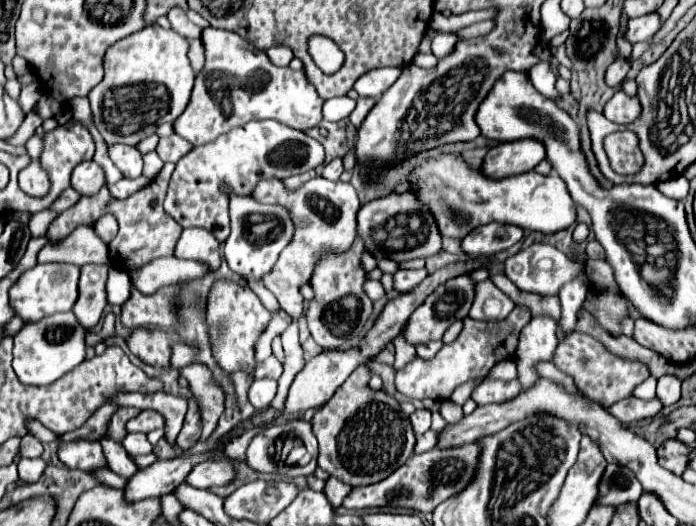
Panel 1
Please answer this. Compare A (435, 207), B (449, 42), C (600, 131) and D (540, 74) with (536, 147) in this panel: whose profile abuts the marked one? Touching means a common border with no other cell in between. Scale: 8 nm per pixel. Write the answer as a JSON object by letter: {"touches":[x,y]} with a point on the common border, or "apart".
{"A":{"touches":[504,177]},"B":"apart","C":"apart","D":"apart"}

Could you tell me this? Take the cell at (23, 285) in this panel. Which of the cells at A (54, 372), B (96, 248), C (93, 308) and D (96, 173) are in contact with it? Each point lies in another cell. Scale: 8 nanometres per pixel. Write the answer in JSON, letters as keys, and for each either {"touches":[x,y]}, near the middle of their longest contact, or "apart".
{"A":{"touches":[49,315]},"B":{"touches":[60,262]},"C":{"touches":[78,289]},"D":"apart"}

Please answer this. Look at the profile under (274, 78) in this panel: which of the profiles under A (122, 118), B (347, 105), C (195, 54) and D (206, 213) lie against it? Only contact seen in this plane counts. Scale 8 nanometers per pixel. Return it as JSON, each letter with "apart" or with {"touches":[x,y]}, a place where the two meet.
{"A":{"touches":[188,101]},"B":{"touches":[321,110]},"C":{"touches":[204,56]},"D":{"touches":[250,121]}}

